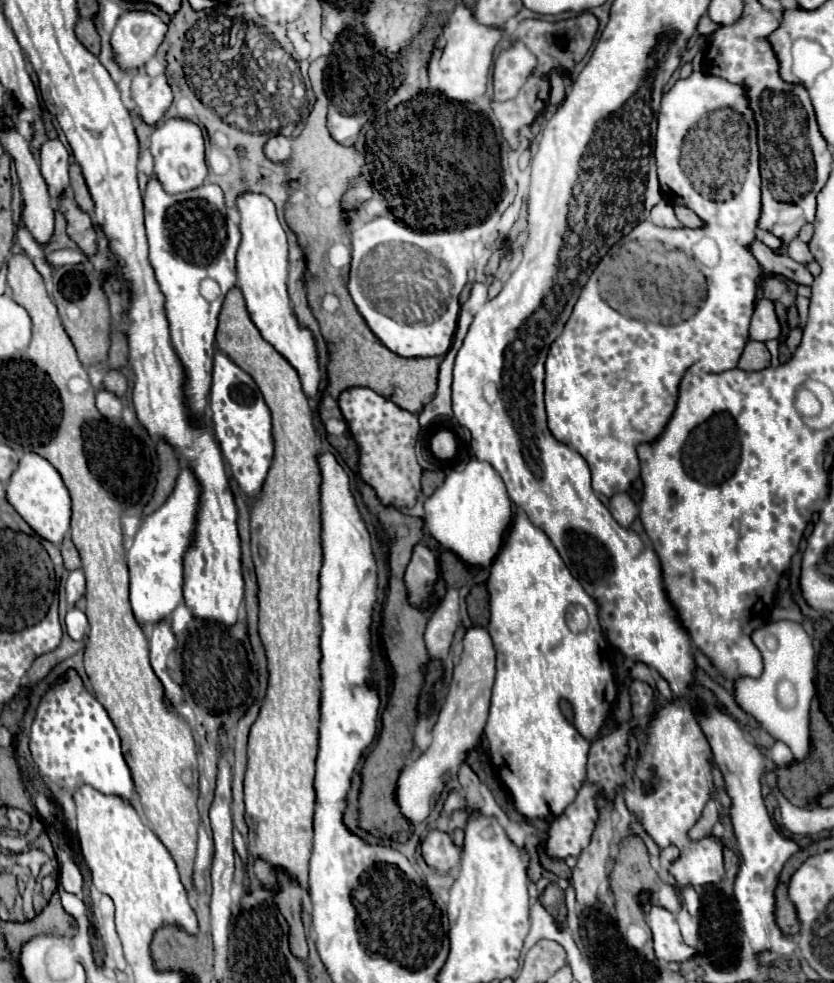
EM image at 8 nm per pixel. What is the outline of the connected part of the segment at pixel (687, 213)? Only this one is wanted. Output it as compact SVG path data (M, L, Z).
M676 205L674 213L676 213L676 217L678 217L678 221L680 221L682 227L700 227L702 225L702 221L690 209L686 209L686 207Z

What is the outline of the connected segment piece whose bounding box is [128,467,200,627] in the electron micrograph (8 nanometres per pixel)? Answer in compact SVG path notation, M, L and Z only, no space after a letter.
M188 467L180 469L176 487L166 503L150 513L138 533L134 535L132 547L128 549L128 569L130 569L130 605L136 621L144 627L148 623L158 623L168 619L176 605L182 601L184 567L182 557L190 545L192 531L196 525L200 485Z

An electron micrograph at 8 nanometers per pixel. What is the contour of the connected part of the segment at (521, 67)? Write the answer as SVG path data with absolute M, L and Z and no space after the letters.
M510 41L494 61L494 99L514 99L536 65L536 57L526 49L526 45L522 45L522 41Z

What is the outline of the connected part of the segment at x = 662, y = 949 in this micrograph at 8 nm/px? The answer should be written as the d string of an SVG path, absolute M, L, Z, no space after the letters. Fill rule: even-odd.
M652 907L646 921L652 929L654 953L658 959L680 965L698 955L698 949L684 943L674 913L666 911L664 907Z

